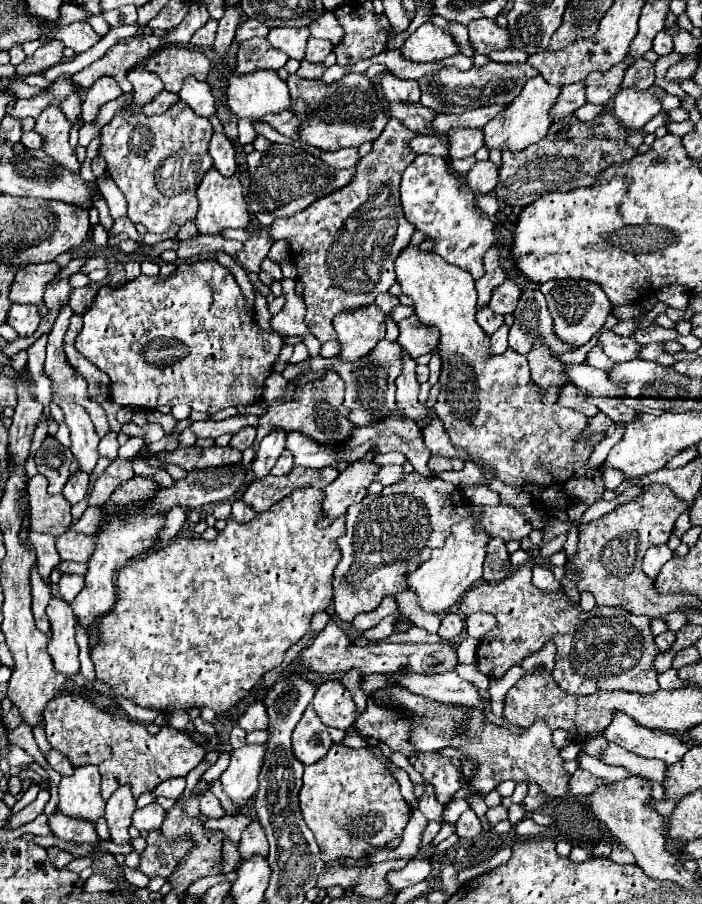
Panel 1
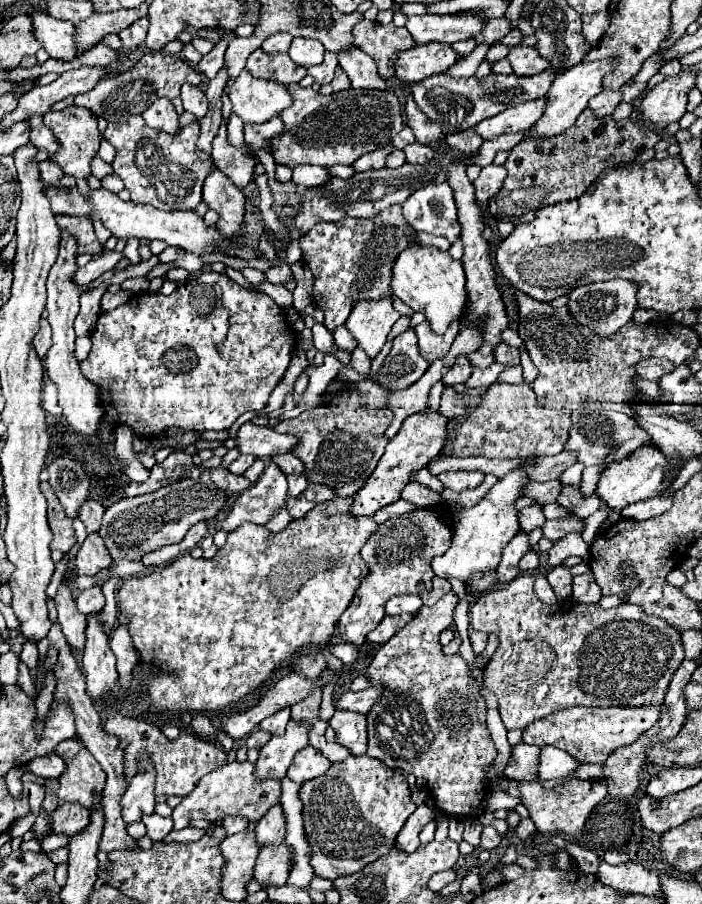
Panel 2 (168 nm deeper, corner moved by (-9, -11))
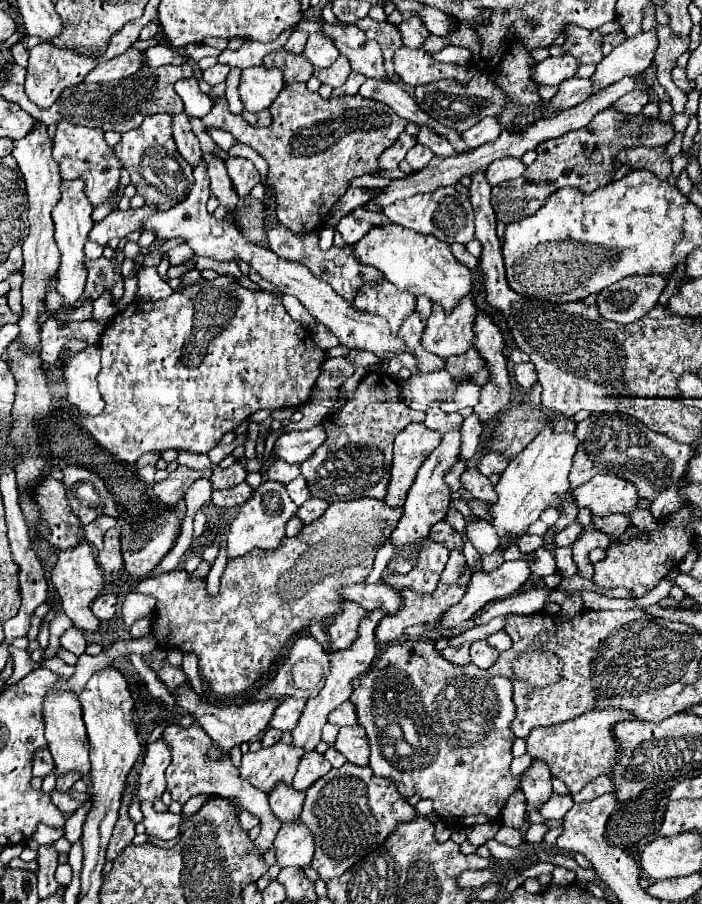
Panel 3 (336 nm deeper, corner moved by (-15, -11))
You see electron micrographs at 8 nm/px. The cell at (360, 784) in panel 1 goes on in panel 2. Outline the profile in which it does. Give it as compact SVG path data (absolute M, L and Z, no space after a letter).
M369 755L347 757L341 763L333 763L321 777L301 785L301 801L303 801L303 819L305 833L309 843L313 845L311 865L317 869L317 877L337 879L351 873L361 871L373 859L389 853L395 847L397 835L403 829L409 815L415 811L415 803L411 799L409 783L403 775L395 775L383 761L377 761Z

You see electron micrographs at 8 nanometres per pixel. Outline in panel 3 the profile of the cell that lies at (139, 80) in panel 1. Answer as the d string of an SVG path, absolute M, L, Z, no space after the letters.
M179 113L179 115L173 115L173 139L177 143L177 149L181 153L181 157L191 165L195 167L201 159L201 149L199 149L199 139L195 137L195 133L191 131L191 125L189 125L189 117L185 113Z

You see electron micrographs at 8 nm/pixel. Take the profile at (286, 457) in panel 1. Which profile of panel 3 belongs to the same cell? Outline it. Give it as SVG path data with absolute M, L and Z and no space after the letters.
M303 477L293 479L293 481L287 485L287 491L289 491L289 495L291 495L291 499L293 499L293 503L295 503L297 507L301 507L301 505L311 497L311 493L309 493L309 489L307 489L307 481L305 481Z

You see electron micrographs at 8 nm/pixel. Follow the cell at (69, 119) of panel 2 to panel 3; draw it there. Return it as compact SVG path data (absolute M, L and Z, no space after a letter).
M59 123L57 133L53 137L53 157L61 167L61 179L77 179L81 177L85 181L85 195L93 207L105 203L117 189L119 177L121 177L121 161L115 157L113 149L103 139L103 133L99 129L81 127L73 123Z

